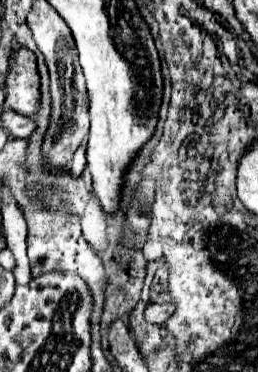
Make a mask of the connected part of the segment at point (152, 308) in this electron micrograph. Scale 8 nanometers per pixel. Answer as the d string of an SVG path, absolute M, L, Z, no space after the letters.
M149 304L145 308L145 320L151 324L163 324L173 314L173 304Z

